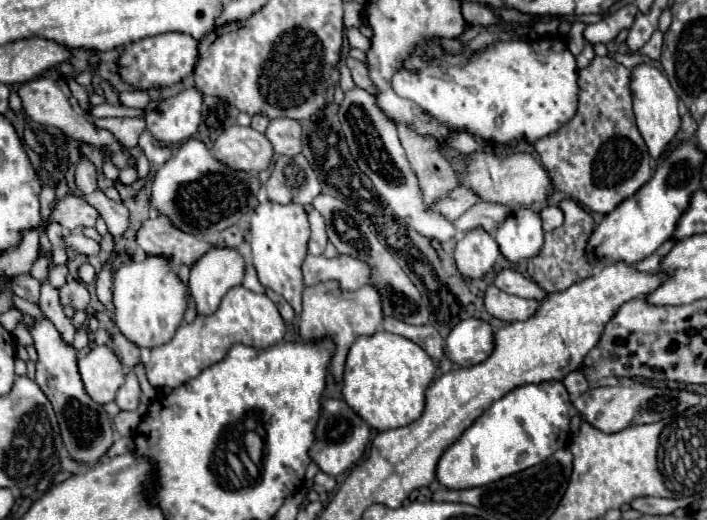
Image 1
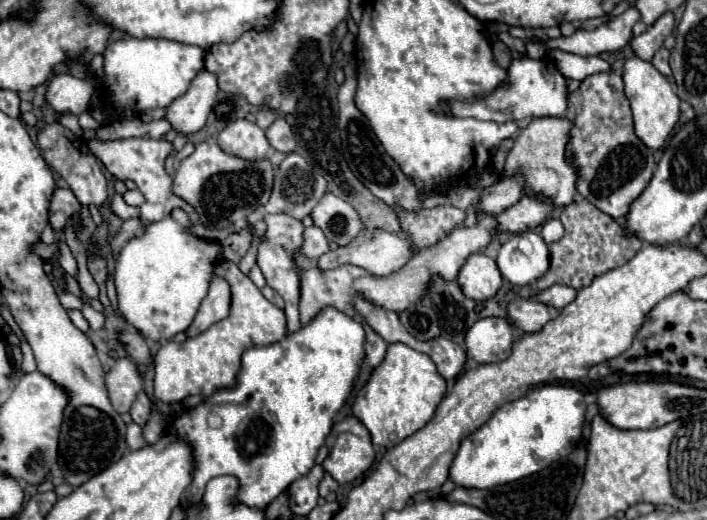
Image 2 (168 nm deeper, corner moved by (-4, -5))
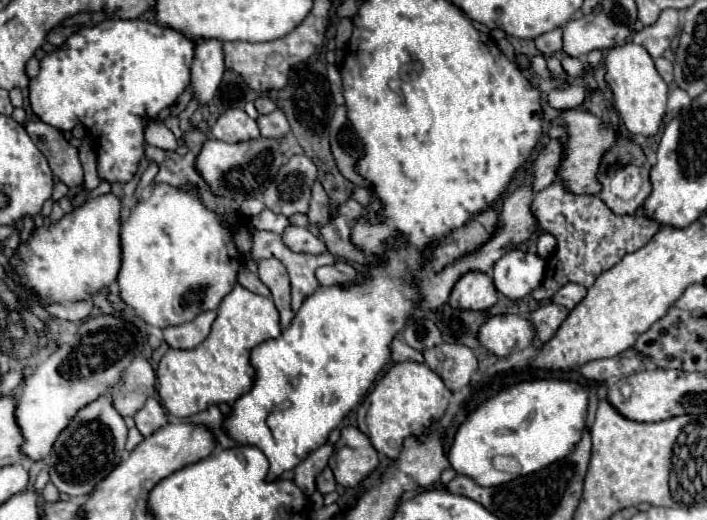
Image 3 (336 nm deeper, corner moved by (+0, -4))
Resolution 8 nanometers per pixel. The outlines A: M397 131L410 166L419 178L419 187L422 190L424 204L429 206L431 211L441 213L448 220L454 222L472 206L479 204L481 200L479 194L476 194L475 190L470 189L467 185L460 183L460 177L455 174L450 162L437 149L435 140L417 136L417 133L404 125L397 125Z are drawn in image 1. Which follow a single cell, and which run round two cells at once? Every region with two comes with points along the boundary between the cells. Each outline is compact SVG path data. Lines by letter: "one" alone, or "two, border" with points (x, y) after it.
A: two, border (460, 183), (447, 195), (429, 206)

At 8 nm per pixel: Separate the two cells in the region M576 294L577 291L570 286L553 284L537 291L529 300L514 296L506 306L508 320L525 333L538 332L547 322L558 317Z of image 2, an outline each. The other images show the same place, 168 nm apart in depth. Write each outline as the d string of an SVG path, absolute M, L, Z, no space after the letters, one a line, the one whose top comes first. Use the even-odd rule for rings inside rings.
M553 284L549 288L545 288L542 291L537 291L531 297L531 301L541 302L546 304L546 306L552 306L562 311L564 306L573 302L574 297L576 297L577 291L570 286L563 286L558 284Z
M516 296L507 303L506 311L510 324L521 328L525 333L540 331L547 322L560 314L557 308Z

